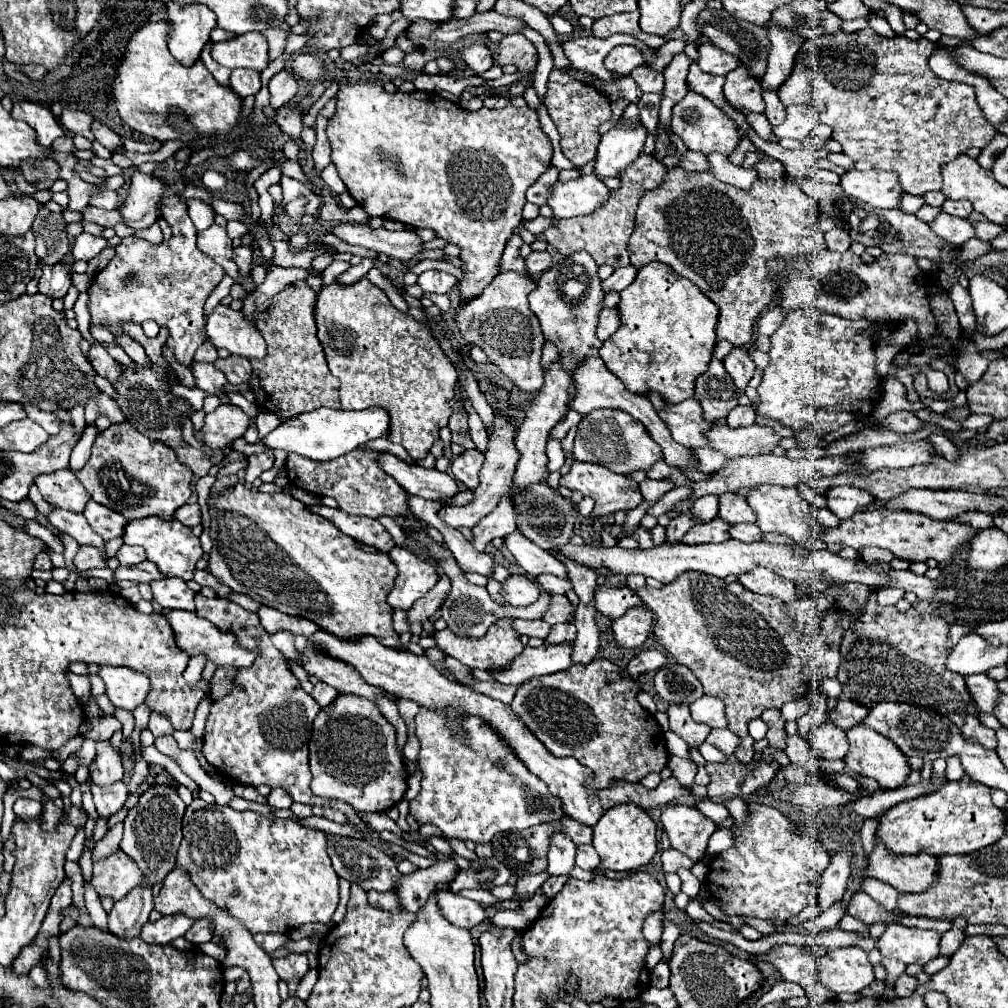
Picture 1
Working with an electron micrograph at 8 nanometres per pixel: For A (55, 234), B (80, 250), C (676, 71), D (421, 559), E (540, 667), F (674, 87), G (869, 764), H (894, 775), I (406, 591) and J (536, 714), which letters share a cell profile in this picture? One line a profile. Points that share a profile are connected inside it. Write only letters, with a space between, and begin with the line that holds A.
A
B
C F
D I
E
G H
J

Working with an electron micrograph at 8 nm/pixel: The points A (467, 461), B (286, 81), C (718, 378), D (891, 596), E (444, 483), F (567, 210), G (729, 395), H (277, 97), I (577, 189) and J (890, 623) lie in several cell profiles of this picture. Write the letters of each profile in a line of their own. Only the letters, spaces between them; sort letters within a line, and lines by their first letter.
A
B H
C G
D
E
F I
J

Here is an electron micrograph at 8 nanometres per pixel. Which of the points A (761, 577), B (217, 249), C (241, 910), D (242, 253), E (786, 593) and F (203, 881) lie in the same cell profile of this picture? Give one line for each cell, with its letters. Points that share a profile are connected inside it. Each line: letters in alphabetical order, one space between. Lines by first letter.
A E
B
C F
D

